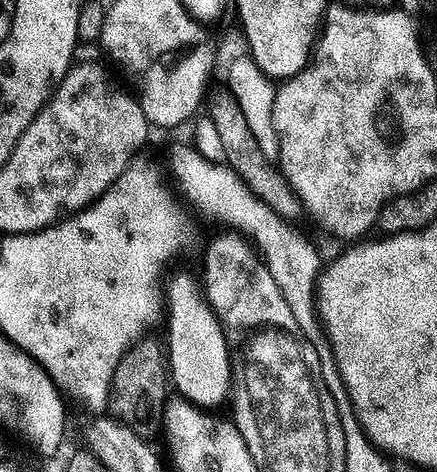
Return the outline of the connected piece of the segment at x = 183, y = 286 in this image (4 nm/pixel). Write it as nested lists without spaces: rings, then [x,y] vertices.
[[[180,273],[169,285],[167,282],[166,364],[171,384],[183,400],[199,407],[214,407],[210,405],[220,405],[229,400],[234,385],[234,353],[228,343],[228,334],[206,296],[205,286],[197,274],[196,277],[192,273]]]

